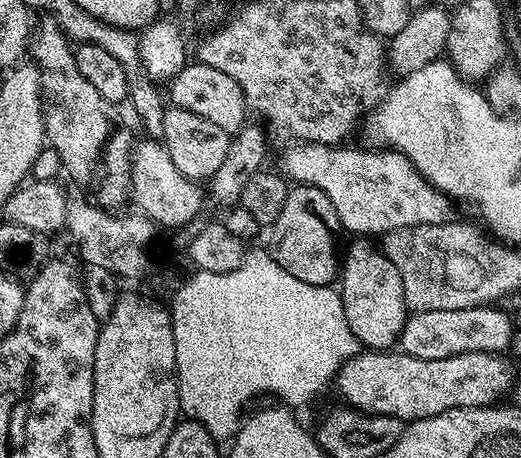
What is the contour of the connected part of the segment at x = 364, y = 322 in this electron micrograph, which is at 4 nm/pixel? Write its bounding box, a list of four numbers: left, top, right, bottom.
[338,238,410,350]

